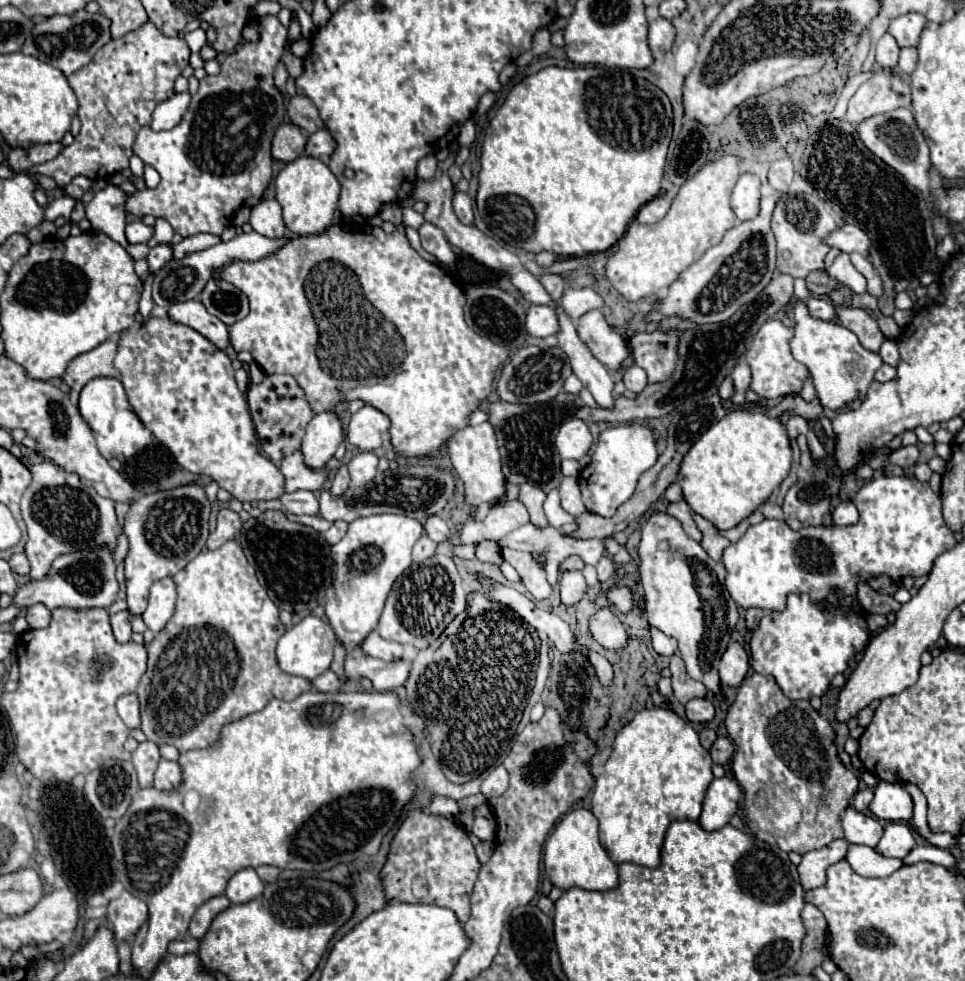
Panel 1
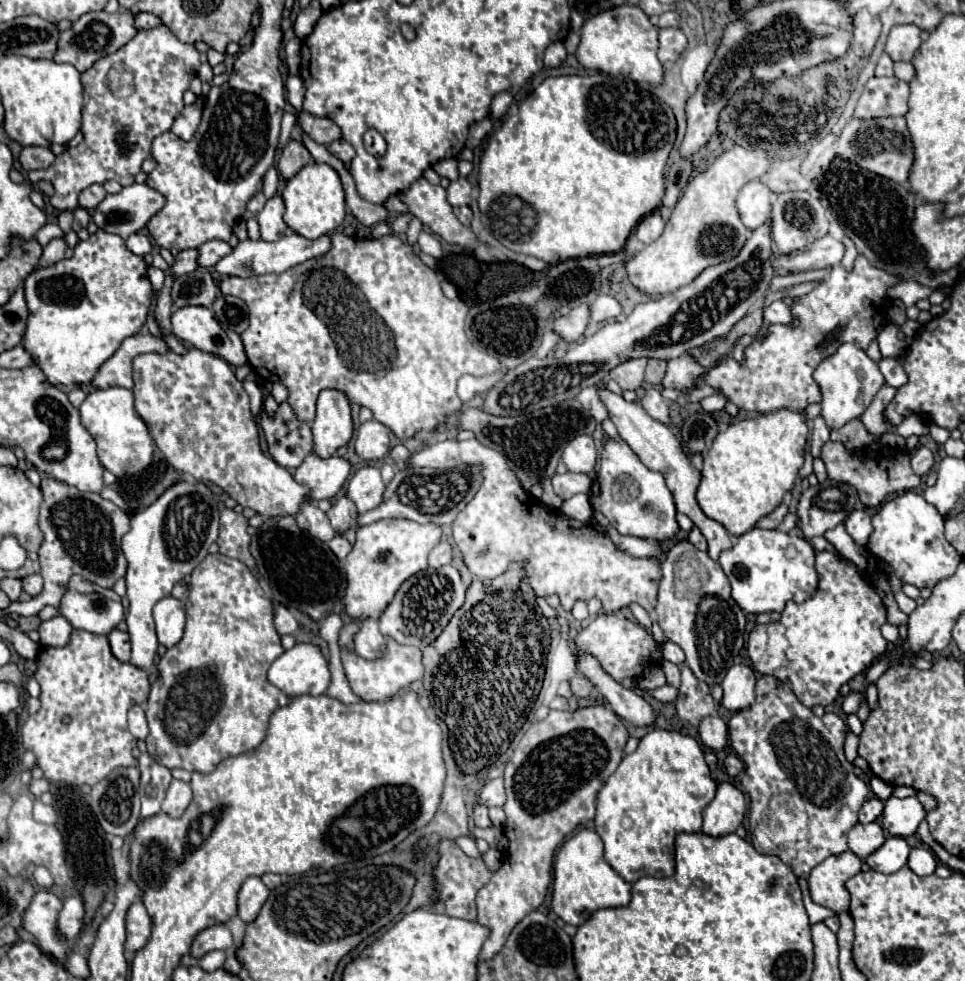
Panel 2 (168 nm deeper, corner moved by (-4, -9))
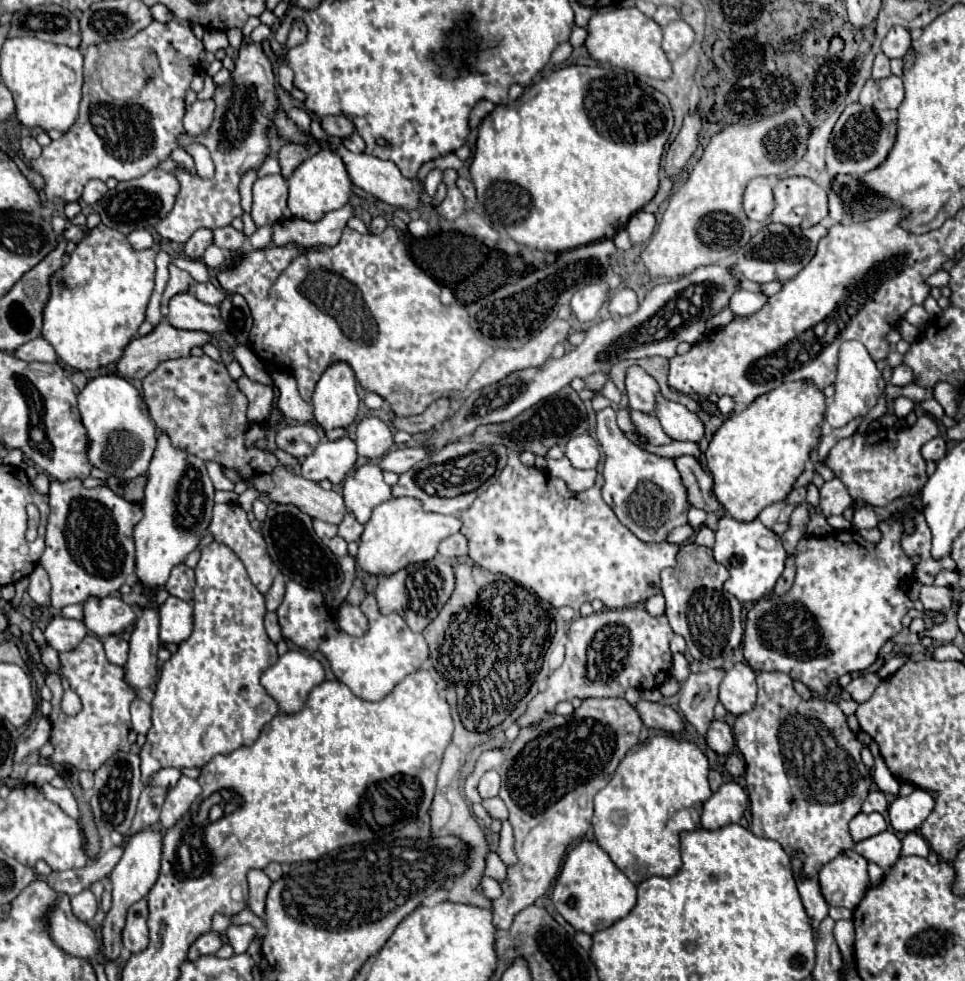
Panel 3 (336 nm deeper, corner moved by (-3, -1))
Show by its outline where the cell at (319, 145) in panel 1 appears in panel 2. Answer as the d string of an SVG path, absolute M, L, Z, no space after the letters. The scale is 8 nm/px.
M336 140L336 142L332 142L332 144L328 146L328 150L330 150L336 158L340 158L344 164L348 164L348 162L356 156L356 150L354 150L352 144L348 144L346 140Z

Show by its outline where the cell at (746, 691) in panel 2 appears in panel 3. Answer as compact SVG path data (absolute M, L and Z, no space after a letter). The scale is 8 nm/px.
M741 662L727 668L723 682L719 686L719 700L727 708L727 712L735 716L749 712L755 704L755 696L757 696L757 684L753 668Z

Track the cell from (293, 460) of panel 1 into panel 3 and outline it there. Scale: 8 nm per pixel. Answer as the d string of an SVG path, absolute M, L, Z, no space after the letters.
M351 438L327 440L321 442L315 452L301 462L301 474L309 480L321 482L329 480L331 484L339 484L349 470L355 466L357 450Z

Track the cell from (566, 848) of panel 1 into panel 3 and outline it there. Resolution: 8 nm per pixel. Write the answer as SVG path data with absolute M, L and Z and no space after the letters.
M583 838L569 850L551 898L557 912L575 930L593 934L595 930L607 928L631 912L637 900L637 886L613 864L597 842Z

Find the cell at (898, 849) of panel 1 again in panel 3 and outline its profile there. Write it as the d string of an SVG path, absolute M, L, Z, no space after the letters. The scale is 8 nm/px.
M885 830L881 834L857 842L855 852L881 868L889 868L901 858L901 840L891 830Z

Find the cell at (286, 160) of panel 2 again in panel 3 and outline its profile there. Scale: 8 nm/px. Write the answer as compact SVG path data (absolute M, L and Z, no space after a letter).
M287 142L281 146L279 150L279 164L281 164L281 174L285 178L291 176L291 172L305 160L309 158L309 152L307 152L307 146L303 144L297 144L297 142Z

